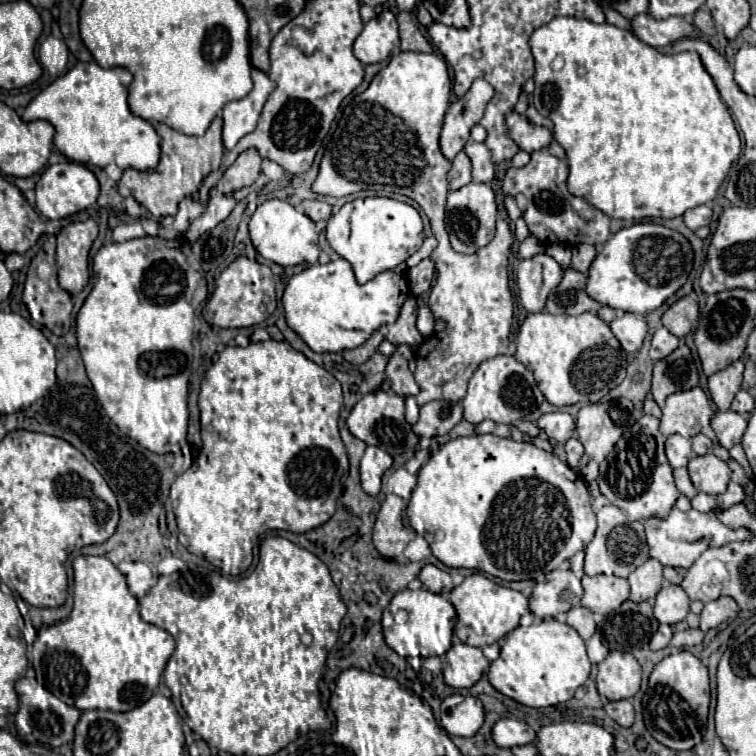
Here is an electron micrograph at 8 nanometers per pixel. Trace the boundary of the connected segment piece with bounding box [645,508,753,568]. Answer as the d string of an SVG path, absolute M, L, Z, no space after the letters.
M673 508L671 514L665 520L655 520L647 518L645 520L645 534L647 534L647 546L649 546L649 556L659 560L663 566L673 566L673 568L689 568L703 550L709 546L723 546L727 542L743 542L751 540L753 534L747 528L737 528L731 530L723 526L717 518L717 512L699 512L699 510L689 510L681 512L679 508Z

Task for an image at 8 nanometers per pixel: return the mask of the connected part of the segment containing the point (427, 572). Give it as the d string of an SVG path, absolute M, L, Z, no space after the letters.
M427 564L421 568L419 572L419 580L423 582L423 586L435 594L441 594L441 596L447 596L451 590L453 590L453 580L447 572L439 570L437 566L433 564Z

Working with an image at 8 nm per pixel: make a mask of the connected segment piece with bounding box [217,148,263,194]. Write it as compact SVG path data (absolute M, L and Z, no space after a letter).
M255 148L241 152L239 158L221 176L217 188L223 194L233 194L239 188L251 186L261 174L261 162L263 162L263 158L259 156L259 152Z

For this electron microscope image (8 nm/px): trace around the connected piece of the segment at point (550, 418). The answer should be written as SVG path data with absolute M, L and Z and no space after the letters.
M551 412L551 414L543 414L537 420L537 426L549 436L555 438L559 442L567 442L569 438L575 436L575 420L571 414L567 412Z

